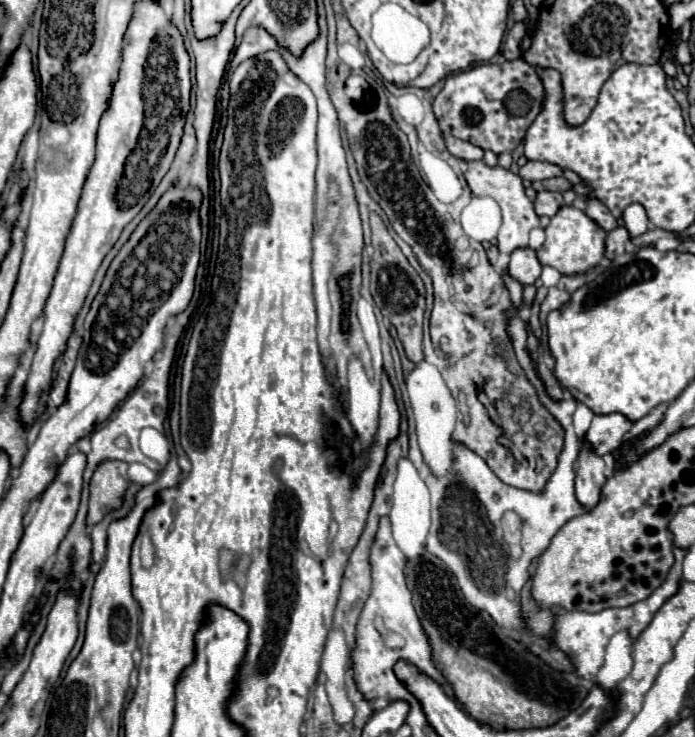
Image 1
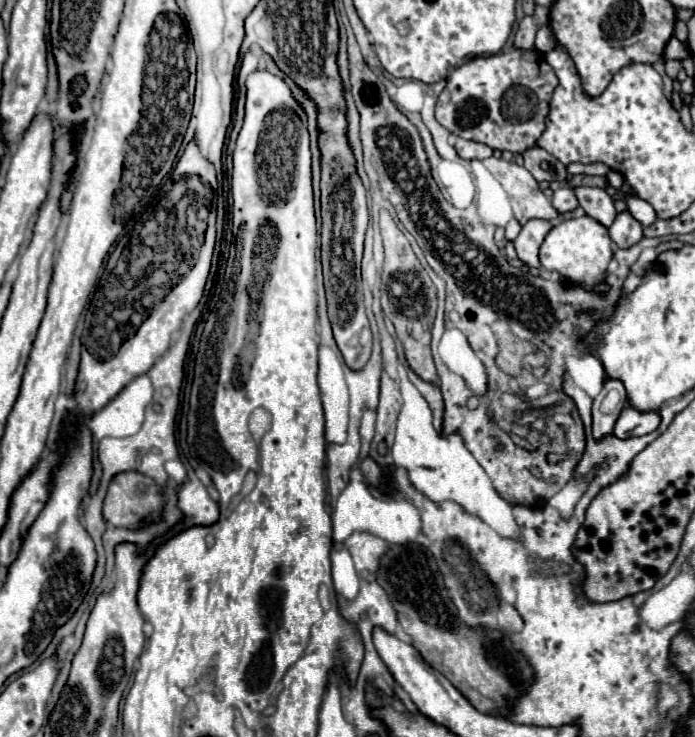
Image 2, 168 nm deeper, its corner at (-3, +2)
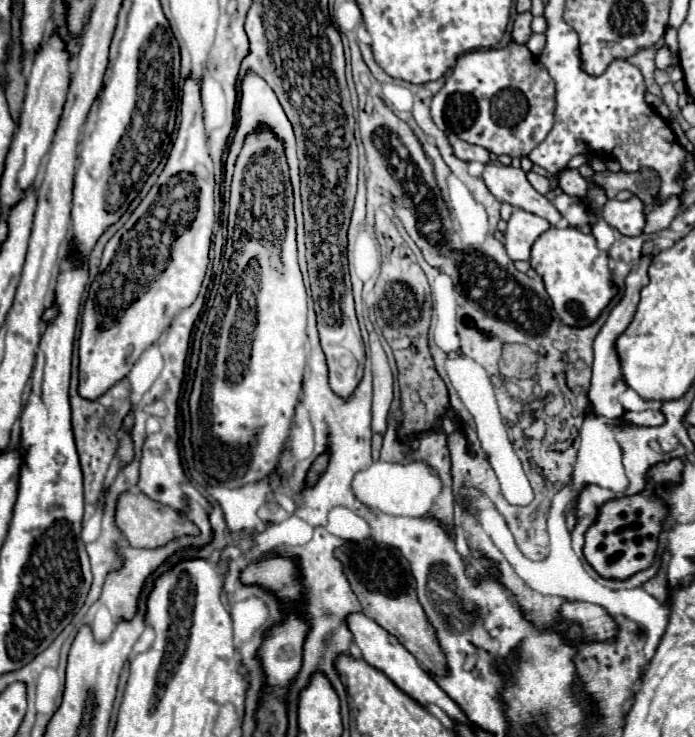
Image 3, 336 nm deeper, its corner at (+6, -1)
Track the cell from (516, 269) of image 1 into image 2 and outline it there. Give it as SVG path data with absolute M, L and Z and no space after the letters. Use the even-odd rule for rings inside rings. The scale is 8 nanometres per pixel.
M529 219L521 233L515 239L515 249L521 261L525 261L529 267L541 267L539 263L539 247L545 239L545 235L553 229L553 223L547 219Z

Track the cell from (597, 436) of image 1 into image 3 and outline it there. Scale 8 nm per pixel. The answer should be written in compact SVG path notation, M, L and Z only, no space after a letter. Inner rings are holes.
M642 410L642 412L624 412L624 424L628 426L660 426L664 424L664 416L660 410Z

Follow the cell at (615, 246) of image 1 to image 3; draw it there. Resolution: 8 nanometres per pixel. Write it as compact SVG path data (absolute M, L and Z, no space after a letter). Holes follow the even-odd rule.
M632 196L626 202L608 200L602 206L602 218L612 224L622 236L638 236L644 230L644 204Z

